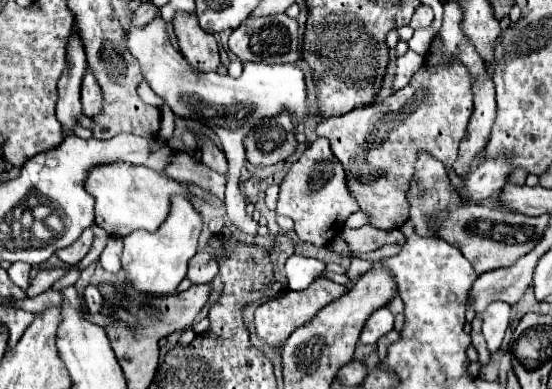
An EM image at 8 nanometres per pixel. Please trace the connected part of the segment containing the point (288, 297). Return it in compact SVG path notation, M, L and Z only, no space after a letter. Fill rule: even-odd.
M317 279L303 291L289 291L279 299L267 301L267 303L259 305L257 311L255 311L255 335L261 341L265 341L271 349L281 353L281 345L285 345L285 341L289 339L289 335L295 329L309 323L325 305L337 301L337 297L343 297L345 293L347 293L347 287L343 287L339 283L333 283L329 279Z

